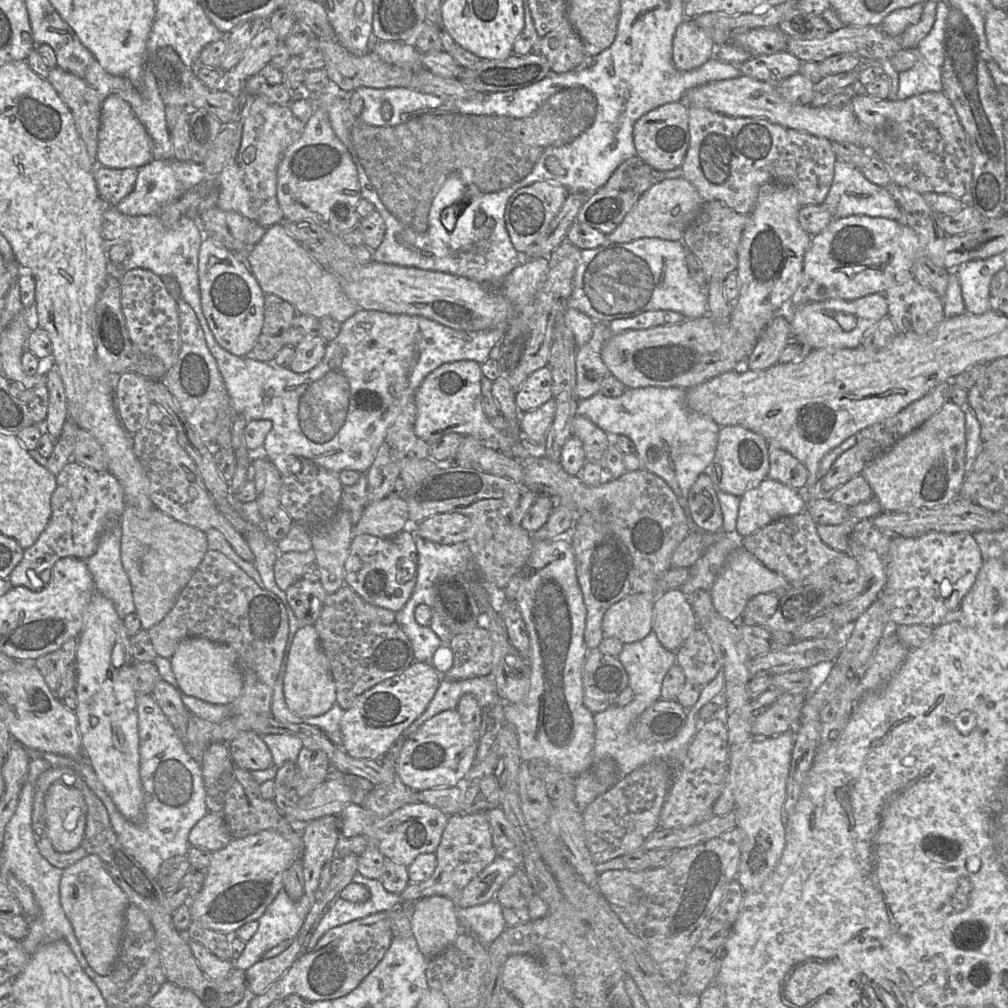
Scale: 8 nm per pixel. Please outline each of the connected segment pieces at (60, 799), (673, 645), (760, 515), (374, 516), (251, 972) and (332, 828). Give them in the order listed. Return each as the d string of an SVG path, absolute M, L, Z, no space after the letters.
M63 779L56 780L45 796L44 820L48 837L58 852L71 852L82 842L86 826L87 806L82 792L68 786Z
M679 588L657 596L652 629L665 649L675 653L697 627L688 597Z
M769 477L762 480L756 488L746 491L739 500L736 530L742 537L758 531L779 518L799 514L805 510L805 502L799 491Z
M388 495L382 500L367 503L358 523L353 526L352 539L360 534L390 537L409 526L405 497Z
M294 938L291 944L276 956L262 958L246 971L248 987L254 995L263 994L279 979L302 953L301 943Z
M323 816L307 823L302 855L305 896L316 898L322 868L334 857L339 835L338 816Z

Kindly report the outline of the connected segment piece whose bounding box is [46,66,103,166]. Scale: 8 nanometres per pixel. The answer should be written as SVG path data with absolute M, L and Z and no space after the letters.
M57 66L50 69L46 79L70 109L87 153L96 166L103 101L85 80Z

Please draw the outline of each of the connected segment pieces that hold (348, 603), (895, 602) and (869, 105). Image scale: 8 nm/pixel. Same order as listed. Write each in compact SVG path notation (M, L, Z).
M344 584L336 592L327 594L321 614L314 624L335 681L337 703L343 710L349 709L362 693L386 679L400 675L415 661L411 642L400 625L397 622L384 625L376 621L377 607Z
M929 532L917 537L892 538L888 551L887 581L879 596L891 626L924 624L935 628L956 611L970 591L984 561L973 534Z
M924 92L903 100L856 95L849 103L864 125L887 125L886 142L876 154L887 167L891 183L920 194L936 192L962 198L970 191L973 160L958 115L942 92Z

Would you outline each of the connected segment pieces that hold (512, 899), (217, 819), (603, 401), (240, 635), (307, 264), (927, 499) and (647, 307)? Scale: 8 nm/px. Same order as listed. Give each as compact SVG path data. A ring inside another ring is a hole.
M517 868L514 874L501 886L496 899L502 907L521 909L528 907L534 894L529 877L522 868Z
M211 812L194 825L188 836L191 846L212 853L225 848L232 839L222 815Z
M643 387L626 388L624 393L616 398L606 397L600 392L590 398L578 401L577 416L592 421L609 436L627 436L635 445L635 454L642 468L662 478L672 489L682 507L690 530L699 530L693 521L689 506L689 491L701 473L711 465L718 441L720 426L712 419L690 410L686 405L687 390L680 387Z
M207 550L172 609L147 634L157 655L169 660L179 643L188 638L206 638L231 647L243 673L243 688L241 695L227 705L230 715L273 715L273 689L289 636L288 614L279 597L261 588L222 553Z
M281 223L266 228L260 241L247 252L244 262L265 294L274 294L291 303L299 314L319 320L330 317L343 323L359 310L345 294L341 278L332 270L320 267Z
M947 401L919 428L898 440L885 453L866 463L863 477L871 486L882 512L894 513L916 508L935 508L959 496L965 471L965 414Z
M640 238L626 243L607 241L594 249L583 249L576 268L572 294L568 307L575 308L593 321L608 325L612 320L635 317L652 310L673 310L686 319L699 318L708 314L707 294L690 276L685 256L687 249L682 241L659 238Z

